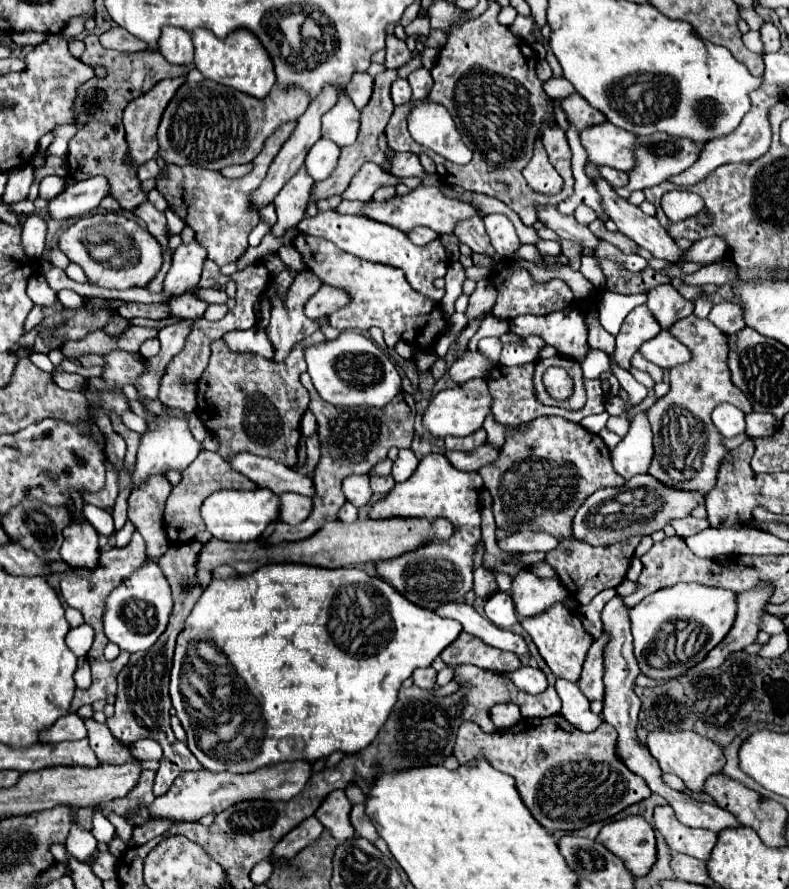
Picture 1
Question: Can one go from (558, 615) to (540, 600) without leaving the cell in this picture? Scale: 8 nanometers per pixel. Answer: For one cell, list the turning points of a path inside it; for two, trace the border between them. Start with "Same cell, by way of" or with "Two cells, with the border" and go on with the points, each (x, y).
Two cells, with the border (520, 619), (543, 616), (543, 614), (545, 612), (548, 612), (548, 609), (551, 609), (554, 605), (565, 604)

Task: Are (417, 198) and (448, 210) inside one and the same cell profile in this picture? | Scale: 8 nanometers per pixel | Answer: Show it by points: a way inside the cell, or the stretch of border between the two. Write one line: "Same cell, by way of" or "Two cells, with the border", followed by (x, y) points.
Same cell, by way of (433, 199)

